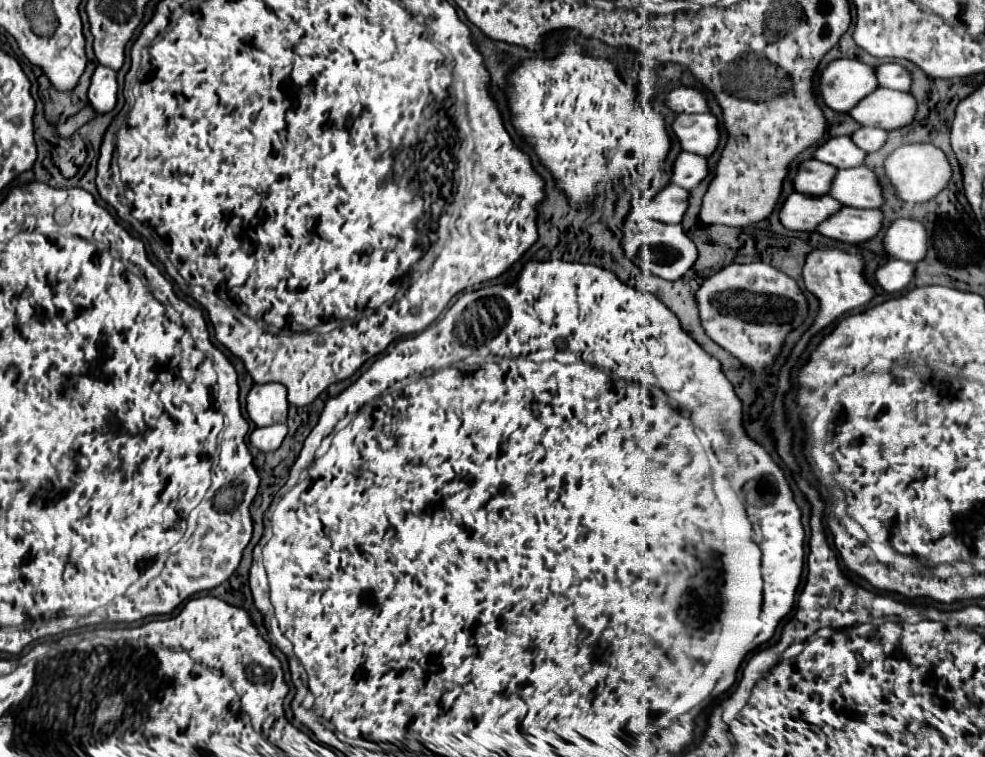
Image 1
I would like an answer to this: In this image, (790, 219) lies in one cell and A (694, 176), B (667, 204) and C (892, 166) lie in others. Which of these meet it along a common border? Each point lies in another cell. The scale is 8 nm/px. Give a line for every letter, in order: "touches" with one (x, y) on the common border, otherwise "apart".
A: apart
B: apart
C: apart

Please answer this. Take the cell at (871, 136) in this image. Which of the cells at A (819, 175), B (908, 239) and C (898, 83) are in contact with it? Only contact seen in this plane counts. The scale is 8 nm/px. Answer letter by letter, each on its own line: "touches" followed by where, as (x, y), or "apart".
A: apart
B: apart
C: apart

